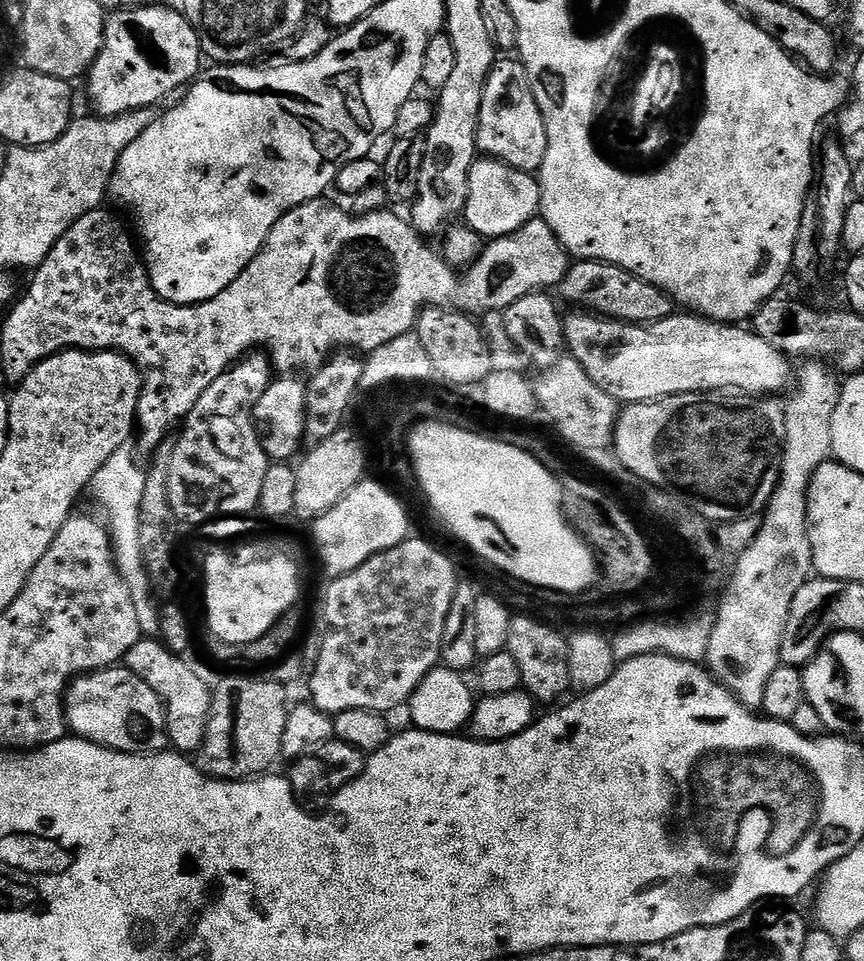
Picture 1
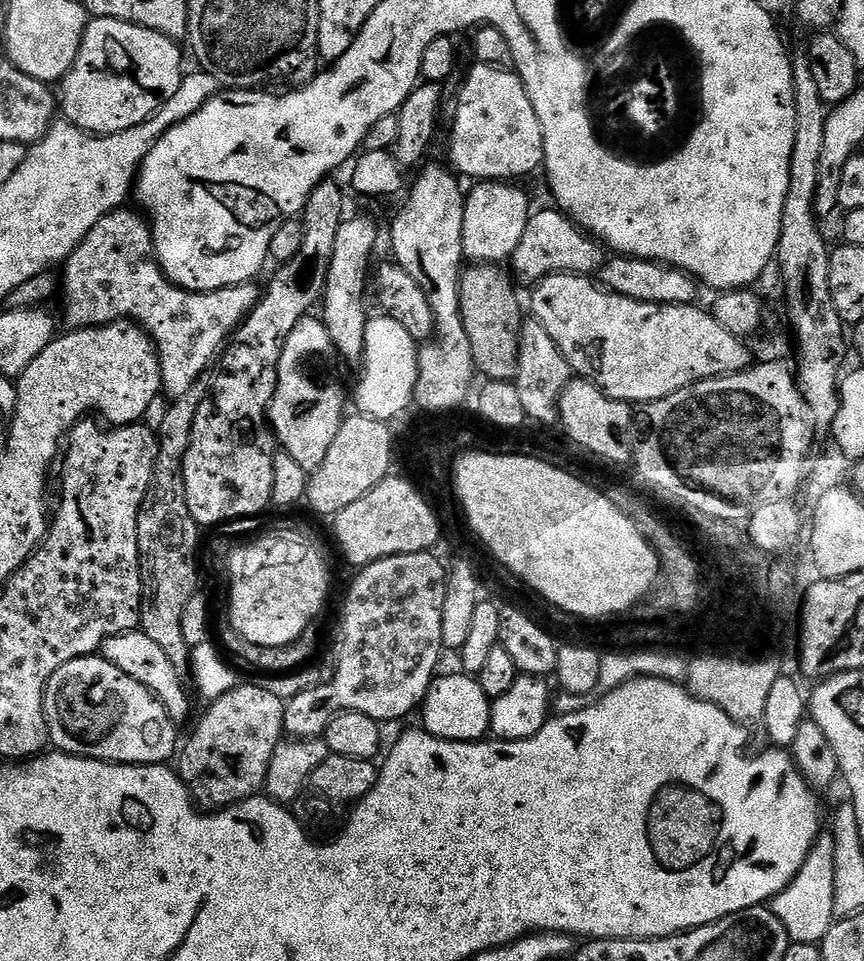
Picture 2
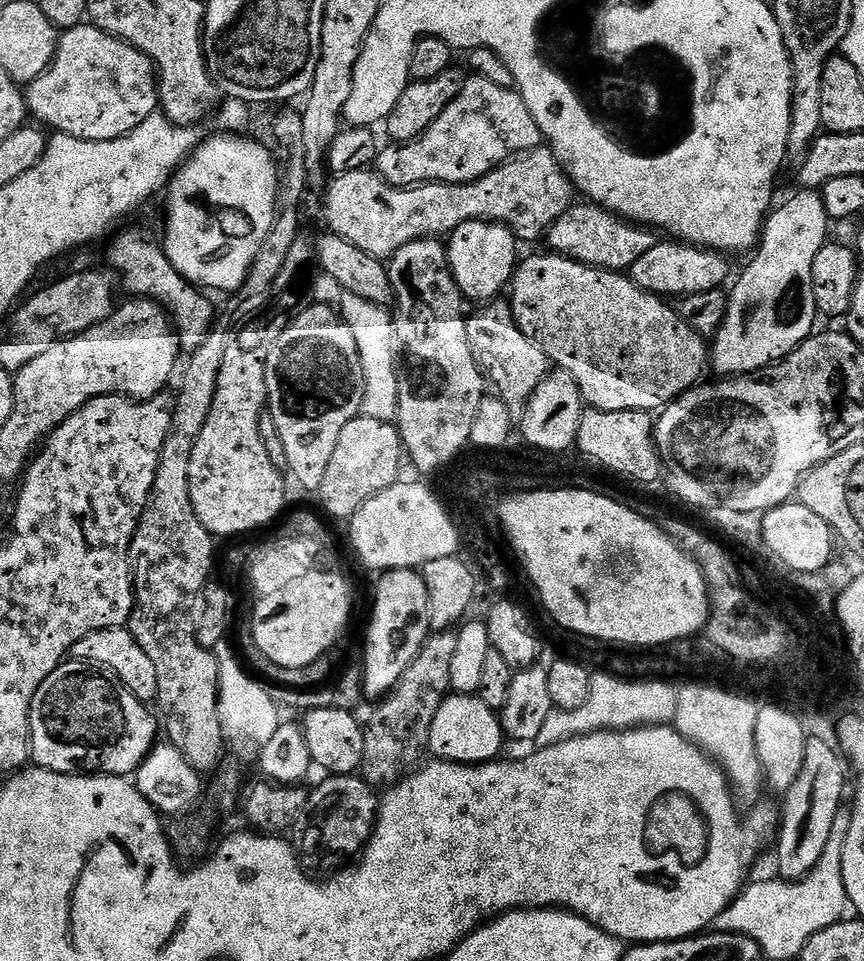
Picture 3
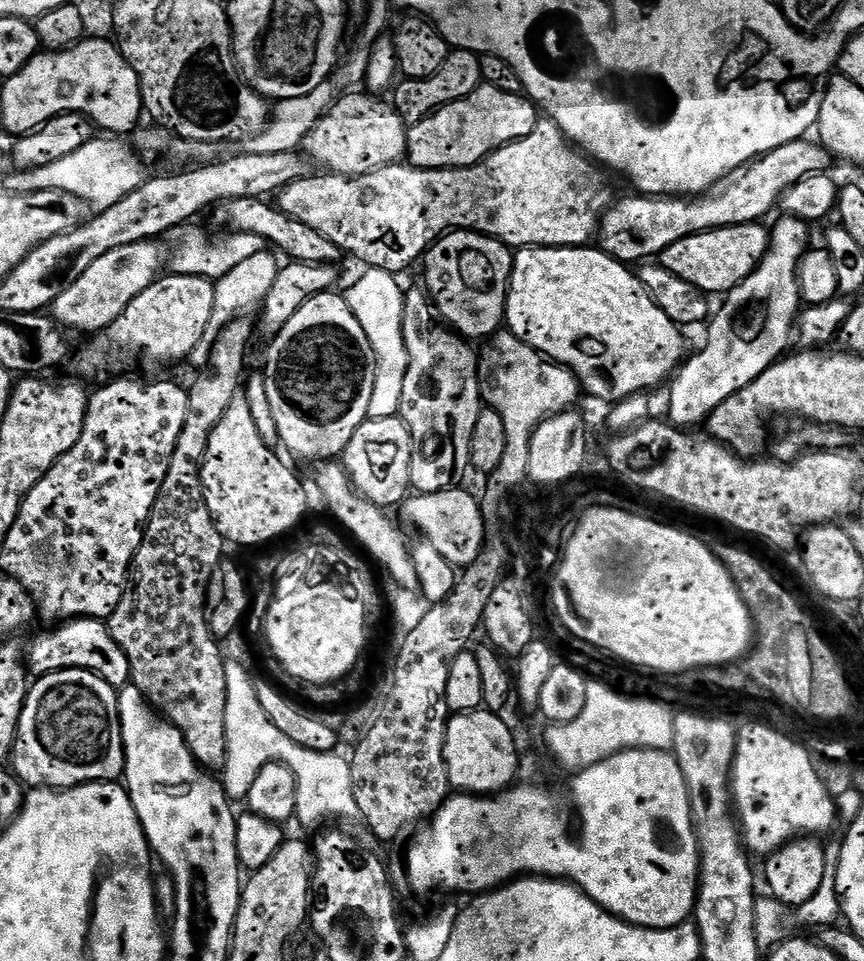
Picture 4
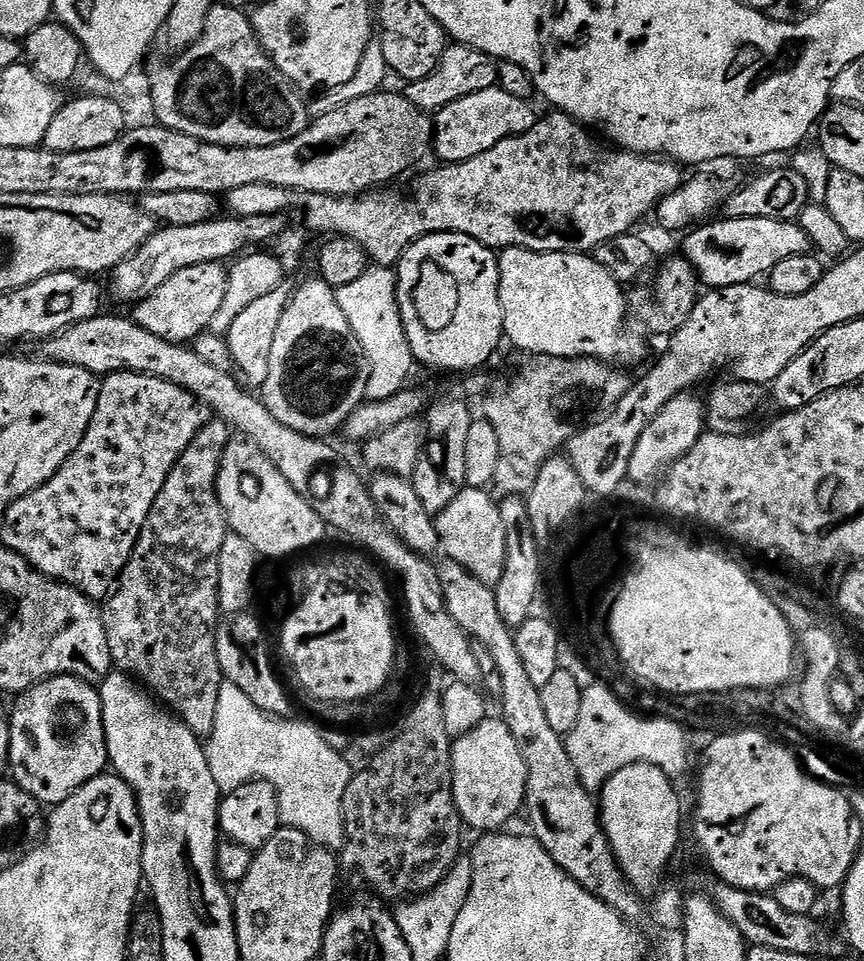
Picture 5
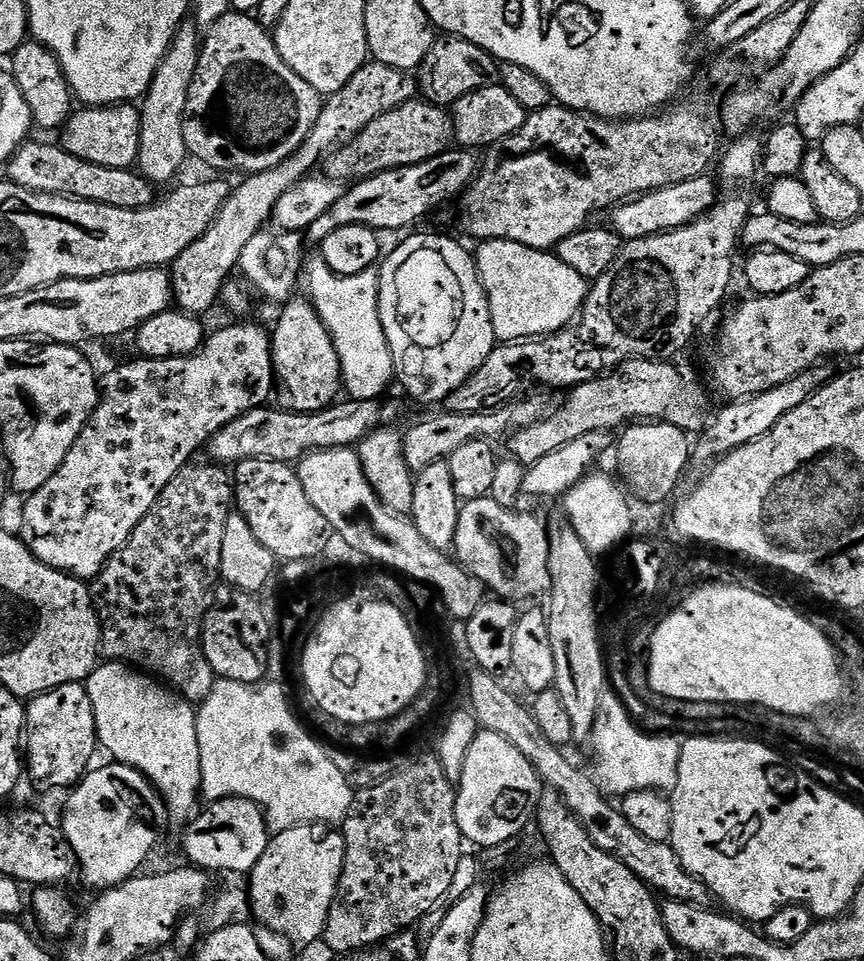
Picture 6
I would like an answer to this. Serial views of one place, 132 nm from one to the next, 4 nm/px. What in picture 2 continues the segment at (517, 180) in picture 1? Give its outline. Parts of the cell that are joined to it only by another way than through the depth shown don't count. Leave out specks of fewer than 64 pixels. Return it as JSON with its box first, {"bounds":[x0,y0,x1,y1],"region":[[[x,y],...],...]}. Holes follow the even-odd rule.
{"bounds":[462,182,528,265],"region":[[[480,182],[475,185],[473,192],[467,193],[464,202],[464,217],[462,218],[462,246],[465,257],[469,261],[481,264],[503,265],[511,261],[514,250],[518,250],[518,242],[522,242],[522,234],[528,229],[528,196],[512,182]]]}

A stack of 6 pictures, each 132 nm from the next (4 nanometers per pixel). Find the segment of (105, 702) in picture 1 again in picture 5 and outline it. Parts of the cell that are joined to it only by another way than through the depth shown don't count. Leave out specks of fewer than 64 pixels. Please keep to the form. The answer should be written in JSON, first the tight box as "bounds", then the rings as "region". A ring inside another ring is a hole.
{"bounds":[10,676,109,806],"region":[[[54,676],[33,684],[17,700],[10,708],[10,776],[41,806],[66,802],[70,794],[109,767],[102,702],[99,691],[89,681]]]}

